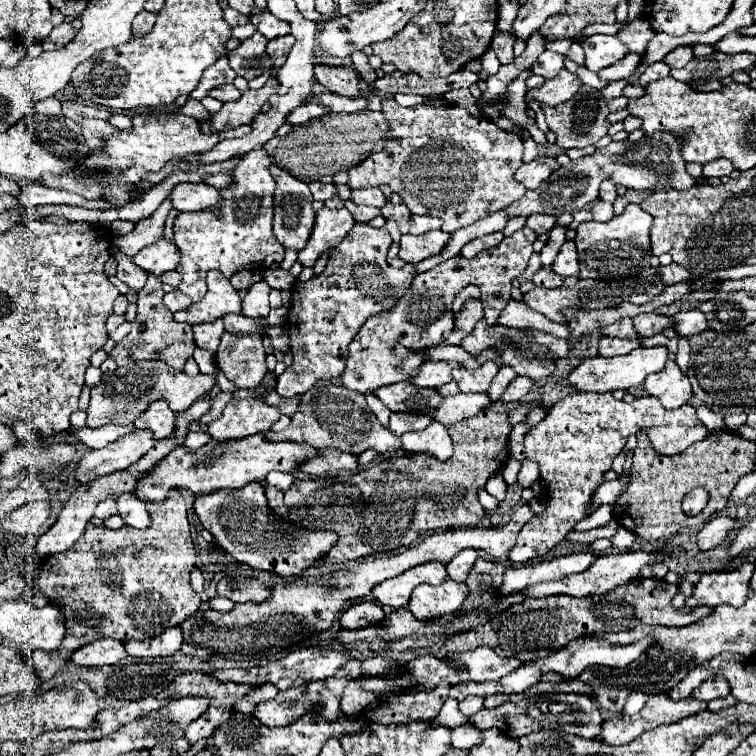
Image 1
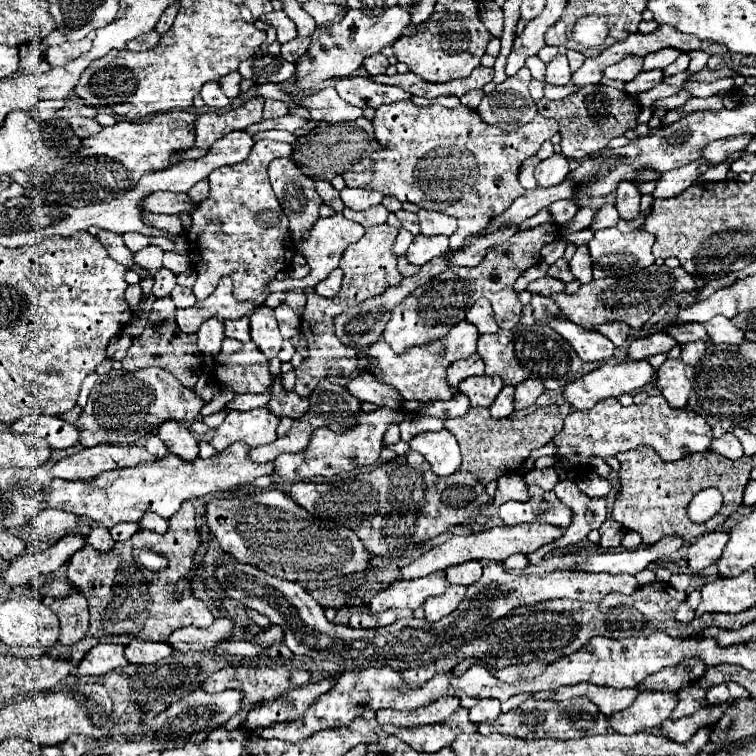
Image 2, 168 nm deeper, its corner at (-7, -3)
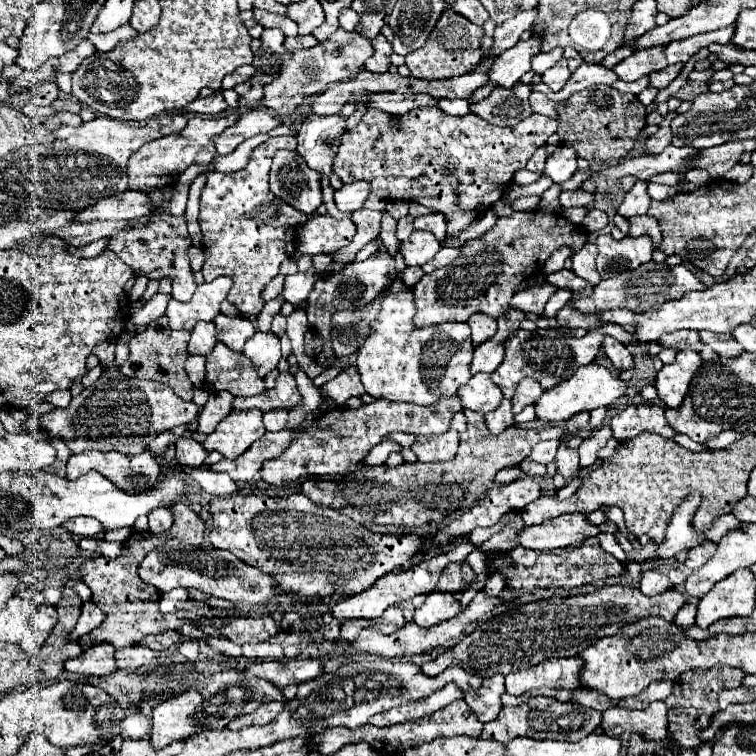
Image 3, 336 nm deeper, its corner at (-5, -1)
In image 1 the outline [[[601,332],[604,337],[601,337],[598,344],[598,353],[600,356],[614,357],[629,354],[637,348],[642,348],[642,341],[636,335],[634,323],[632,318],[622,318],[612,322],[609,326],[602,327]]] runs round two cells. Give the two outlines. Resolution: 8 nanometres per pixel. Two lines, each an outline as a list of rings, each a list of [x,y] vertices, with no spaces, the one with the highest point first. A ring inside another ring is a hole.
[[[632,318],[616,320],[609,326],[602,327],[601,332],[604,334],[604,337],[632,339],[637,336]]]
[[[638,336],[632,339],[601,337],[598,343],[598,353],[605,357],[621,356],[629,354],[637,348],[642,348],[642,341]]]

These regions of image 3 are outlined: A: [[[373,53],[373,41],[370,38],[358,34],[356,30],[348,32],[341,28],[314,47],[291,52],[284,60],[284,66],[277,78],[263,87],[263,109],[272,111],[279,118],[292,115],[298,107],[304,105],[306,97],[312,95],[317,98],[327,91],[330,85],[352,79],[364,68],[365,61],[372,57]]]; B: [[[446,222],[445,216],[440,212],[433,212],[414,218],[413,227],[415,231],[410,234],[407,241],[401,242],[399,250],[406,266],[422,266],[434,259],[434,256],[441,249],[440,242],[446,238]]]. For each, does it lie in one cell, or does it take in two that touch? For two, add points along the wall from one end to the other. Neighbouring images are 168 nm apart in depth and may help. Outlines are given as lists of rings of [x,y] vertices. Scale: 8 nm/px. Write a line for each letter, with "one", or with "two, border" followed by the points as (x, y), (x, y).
A: one
B: two, border (415, 230), (428, 230), (439, 242)

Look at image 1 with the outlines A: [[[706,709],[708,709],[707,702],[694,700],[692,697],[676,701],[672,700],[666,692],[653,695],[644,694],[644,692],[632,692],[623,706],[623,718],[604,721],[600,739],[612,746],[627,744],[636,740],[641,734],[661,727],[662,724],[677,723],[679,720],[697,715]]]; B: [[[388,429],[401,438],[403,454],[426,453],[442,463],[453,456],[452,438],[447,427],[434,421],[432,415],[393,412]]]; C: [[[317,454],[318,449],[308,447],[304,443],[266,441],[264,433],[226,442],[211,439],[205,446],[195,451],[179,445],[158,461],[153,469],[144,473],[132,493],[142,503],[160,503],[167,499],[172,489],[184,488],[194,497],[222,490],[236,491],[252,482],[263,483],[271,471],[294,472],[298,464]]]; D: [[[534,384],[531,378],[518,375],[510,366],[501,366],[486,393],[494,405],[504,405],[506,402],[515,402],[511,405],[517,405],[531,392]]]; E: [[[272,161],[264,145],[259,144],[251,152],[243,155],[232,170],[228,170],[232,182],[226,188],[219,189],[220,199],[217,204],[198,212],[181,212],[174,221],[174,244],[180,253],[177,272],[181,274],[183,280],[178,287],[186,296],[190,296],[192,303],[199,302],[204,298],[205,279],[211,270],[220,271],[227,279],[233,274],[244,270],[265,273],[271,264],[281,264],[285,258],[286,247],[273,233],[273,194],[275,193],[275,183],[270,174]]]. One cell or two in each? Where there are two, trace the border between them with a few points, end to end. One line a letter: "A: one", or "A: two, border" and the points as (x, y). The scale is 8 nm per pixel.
A: two, border (649, 695), (647, 701), (636, 713), (624, 715)
B: two, border (434, 421), (431, 421), (423, 429), (407, 431), (399, 436)
C: one
D: two, border (517, 374), (501, 395), (501, 402)
E: one

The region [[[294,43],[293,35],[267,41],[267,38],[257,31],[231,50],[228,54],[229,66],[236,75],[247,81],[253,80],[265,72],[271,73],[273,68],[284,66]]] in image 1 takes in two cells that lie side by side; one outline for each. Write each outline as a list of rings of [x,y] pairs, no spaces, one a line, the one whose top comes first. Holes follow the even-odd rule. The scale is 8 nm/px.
[[[255,32],[250,38],[231,50],[228,54],[229,66],[247,81],[253,80],[265,72],[271,73],[272,60],[267,56],[266,47],[268,41],[261,32]]]
[[[285,35],[268,41],[266,53],[272,60],[274,68],[281,68],[281,66],[284,66],[294,43],[295,39],[293,35]]]

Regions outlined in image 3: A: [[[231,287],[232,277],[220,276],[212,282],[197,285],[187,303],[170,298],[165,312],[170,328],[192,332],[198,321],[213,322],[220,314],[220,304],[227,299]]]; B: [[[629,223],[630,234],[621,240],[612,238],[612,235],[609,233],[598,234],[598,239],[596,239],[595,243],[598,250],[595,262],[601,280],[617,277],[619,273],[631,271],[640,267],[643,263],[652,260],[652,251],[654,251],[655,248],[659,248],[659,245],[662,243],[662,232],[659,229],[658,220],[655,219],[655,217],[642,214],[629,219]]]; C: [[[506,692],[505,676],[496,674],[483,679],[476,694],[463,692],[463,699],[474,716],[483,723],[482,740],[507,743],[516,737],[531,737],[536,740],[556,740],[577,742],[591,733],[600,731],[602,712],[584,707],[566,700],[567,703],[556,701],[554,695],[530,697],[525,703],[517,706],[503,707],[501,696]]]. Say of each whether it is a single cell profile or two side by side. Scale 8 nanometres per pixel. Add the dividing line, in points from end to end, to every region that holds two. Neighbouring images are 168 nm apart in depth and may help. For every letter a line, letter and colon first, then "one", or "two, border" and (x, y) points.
A: one
B: two, border (628, 236), (646, 235), (651, 240), (654, 248)
C: two, border (502, 705), (497, 715), (492, 720), (483, 724)

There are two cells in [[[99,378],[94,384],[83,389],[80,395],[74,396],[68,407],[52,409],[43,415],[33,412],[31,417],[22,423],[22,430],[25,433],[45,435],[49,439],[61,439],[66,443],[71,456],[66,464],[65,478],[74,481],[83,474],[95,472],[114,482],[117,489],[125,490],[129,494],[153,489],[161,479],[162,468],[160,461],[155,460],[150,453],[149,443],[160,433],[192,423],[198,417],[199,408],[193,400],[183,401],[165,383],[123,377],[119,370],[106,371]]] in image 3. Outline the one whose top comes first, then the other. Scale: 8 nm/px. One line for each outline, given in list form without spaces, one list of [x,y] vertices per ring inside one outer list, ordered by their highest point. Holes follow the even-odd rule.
[[[119,370],[106,371],[99,378],[94,384],[83,389],[80,395],[74,396],[68,407],[52,409],[43,415],[33,412],[31,417],[22,423],[23,432],[45,435],[49,439],[61,439],[71,454],[83,453],[86,450],[119,451],[122,455],[131,457],[149,450],[149,443],[156,435],[179,425],[189,425],[198,417],[199,408],[196,403],[193,400],[183,401],[165,383],[123,377]]]
[[[86,450],[83,453],[71,454],[66,464],[65,478],[74,481],[88,472],[100,473],[108,481],[114,482],[114,486],[117,486],[117,489],[125,490],[129,494],[136,494],[153,489],[155,484],[161,479],[161,469],[160,461],[155,460],[155,457],[149,450],[131,457],[122,455],[119,451],[101,452]]]

